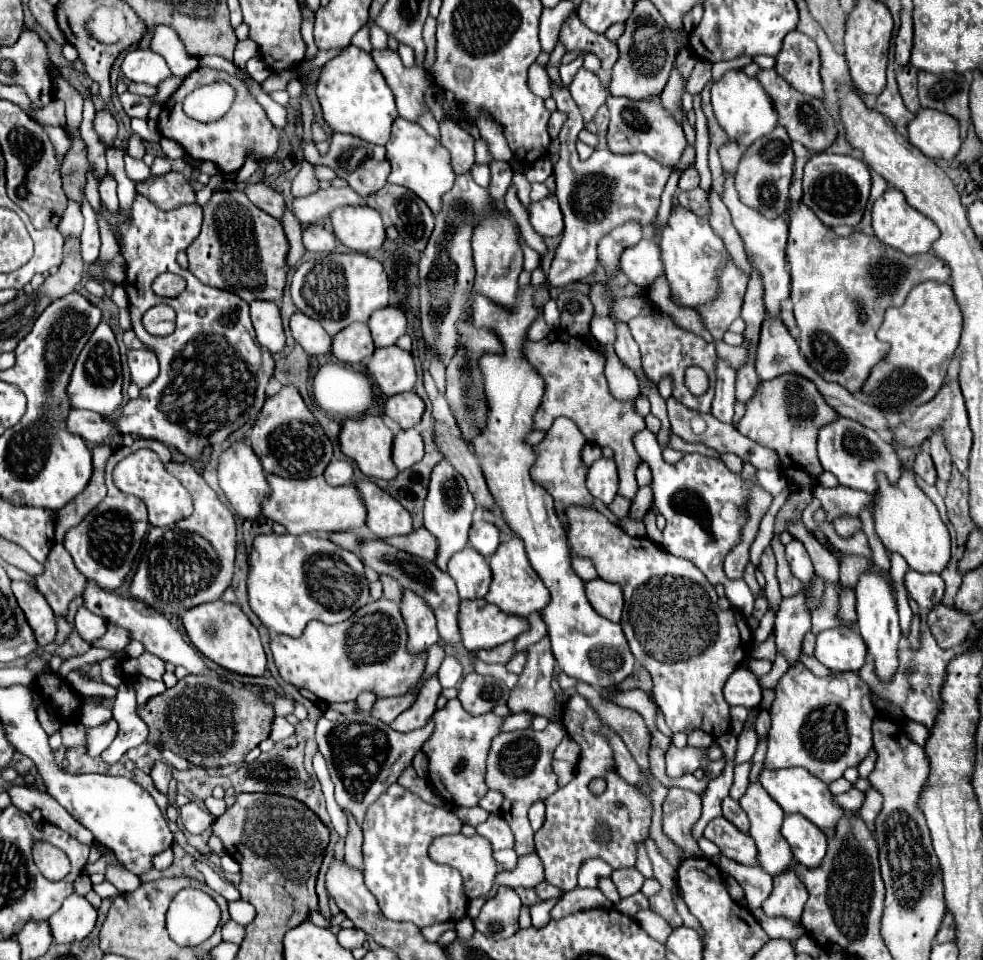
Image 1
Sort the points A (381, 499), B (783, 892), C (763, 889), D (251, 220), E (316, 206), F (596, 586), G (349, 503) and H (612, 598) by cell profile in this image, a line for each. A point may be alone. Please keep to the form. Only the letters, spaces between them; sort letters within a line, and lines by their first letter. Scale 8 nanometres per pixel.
A
B
C
D
E
F H
G

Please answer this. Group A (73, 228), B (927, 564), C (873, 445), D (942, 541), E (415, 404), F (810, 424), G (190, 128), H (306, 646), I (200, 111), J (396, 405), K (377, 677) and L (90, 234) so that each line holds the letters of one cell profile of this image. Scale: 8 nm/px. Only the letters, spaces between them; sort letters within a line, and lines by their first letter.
A
B D
C
E J
F
G
H K
I
L

